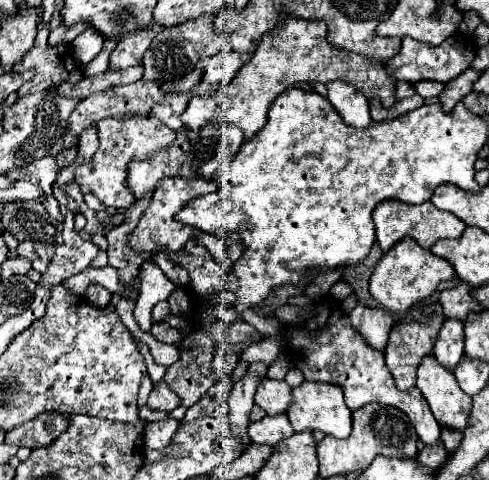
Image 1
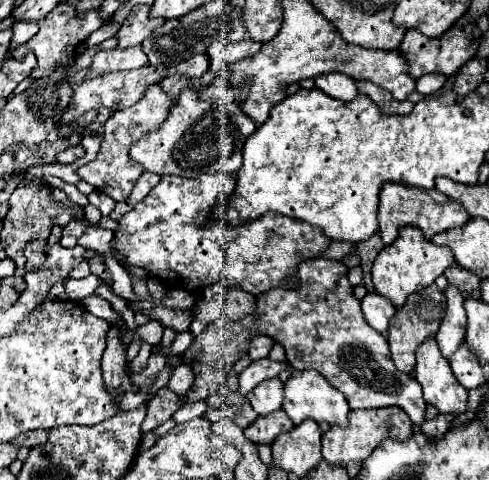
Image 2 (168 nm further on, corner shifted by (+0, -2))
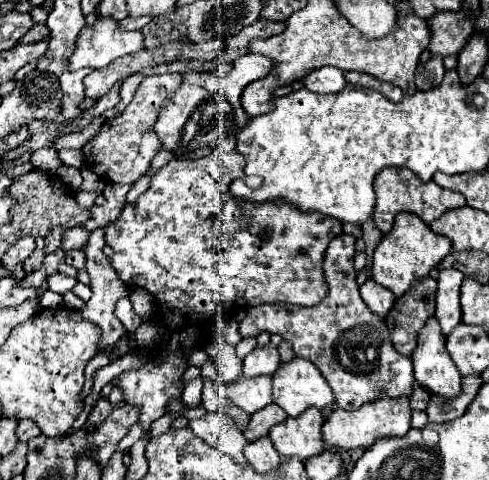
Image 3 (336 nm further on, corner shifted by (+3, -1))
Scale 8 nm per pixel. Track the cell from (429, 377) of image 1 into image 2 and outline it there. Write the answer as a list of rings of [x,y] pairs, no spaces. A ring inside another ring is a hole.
[[[428,337],[416,351],[414,377],[422,385],[424,399],[440,413],[464,413],[468,391],[456,383],[448,359],[442,357],[434,337]]]

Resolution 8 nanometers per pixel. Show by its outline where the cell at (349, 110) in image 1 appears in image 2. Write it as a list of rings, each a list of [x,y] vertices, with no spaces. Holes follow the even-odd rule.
[[[324,73],[314,79],[316,87],[320,87],[330,97],[336,97],[340,101],[352,101],[358,95],[356,81],[342,73]]]

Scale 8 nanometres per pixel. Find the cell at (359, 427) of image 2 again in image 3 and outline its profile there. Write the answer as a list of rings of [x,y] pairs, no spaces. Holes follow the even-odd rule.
[[[381,396],[375,402],[369,402],[361,406],[355,412],[347,412],[341,408],[335,408],[331,416],[323,424],[323,442],[329,448],[343,448],[343,450],[355,450],[355,448],[371,448],[379,438],[401,438],[411,428],[411,406],[407,398],[389,398]]]

